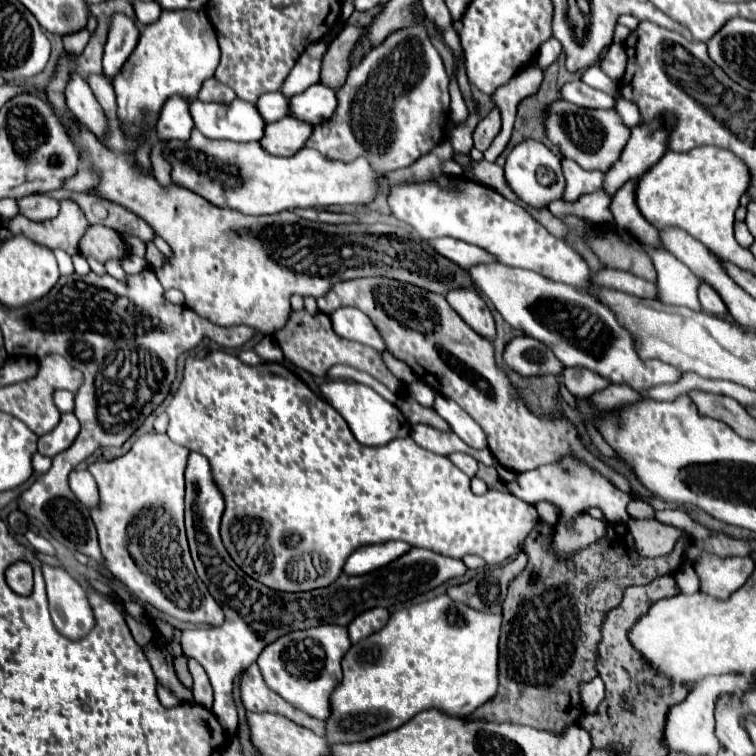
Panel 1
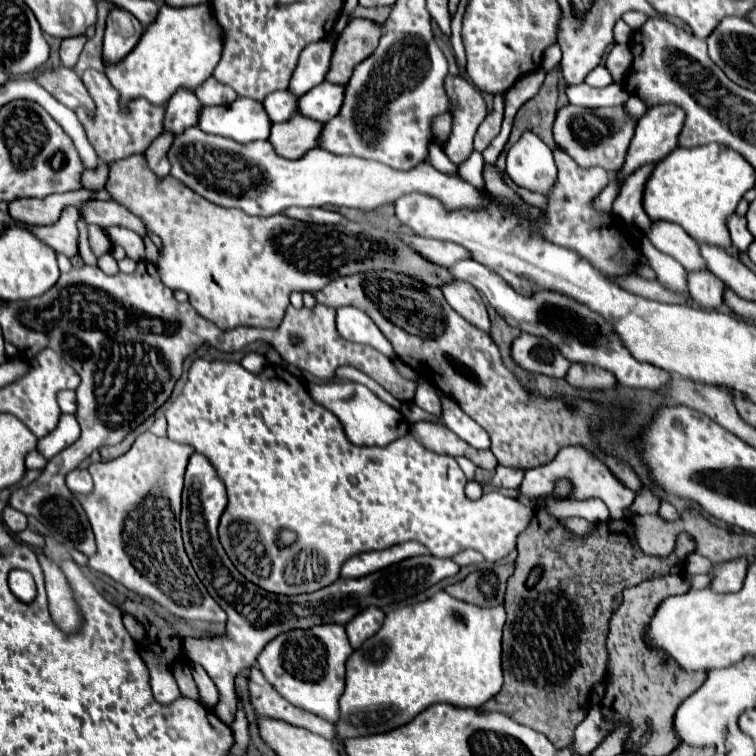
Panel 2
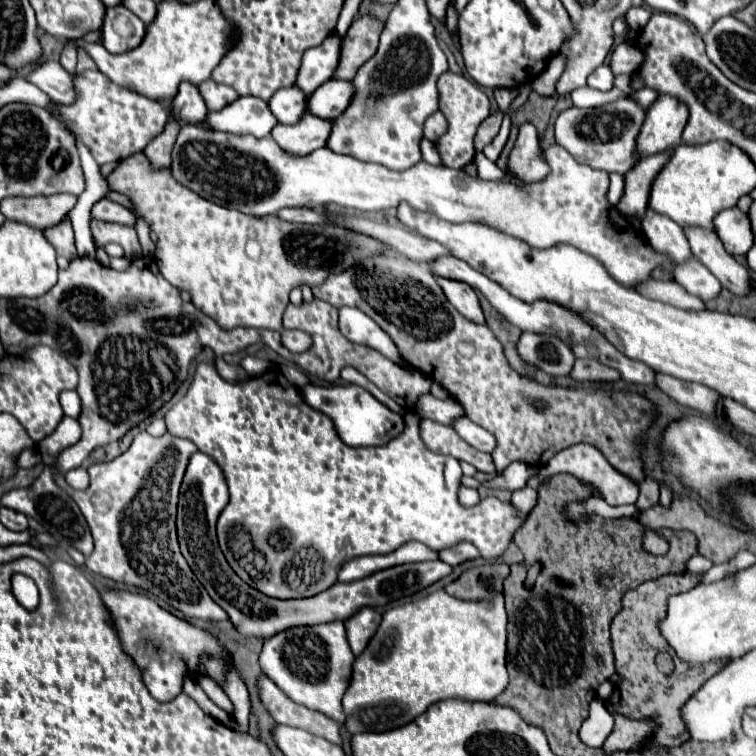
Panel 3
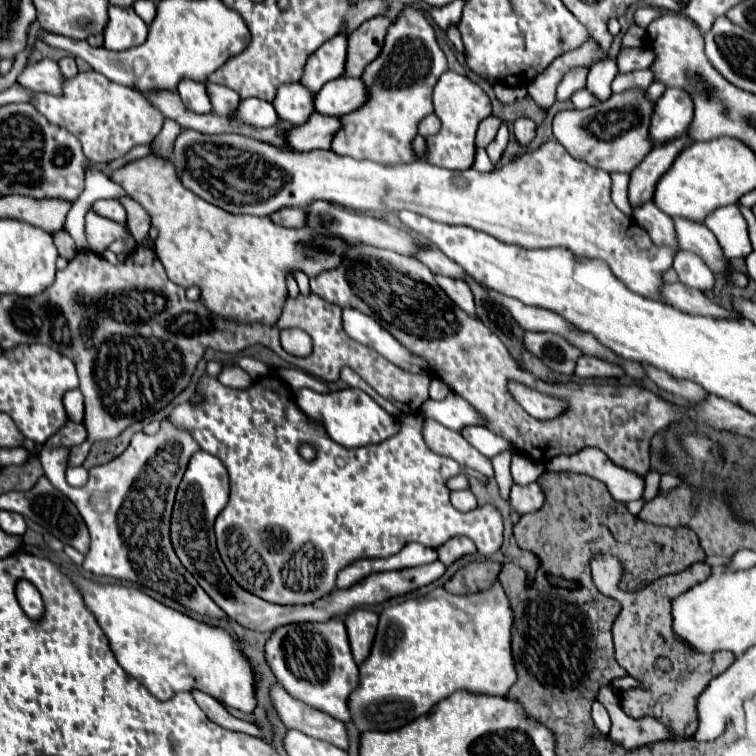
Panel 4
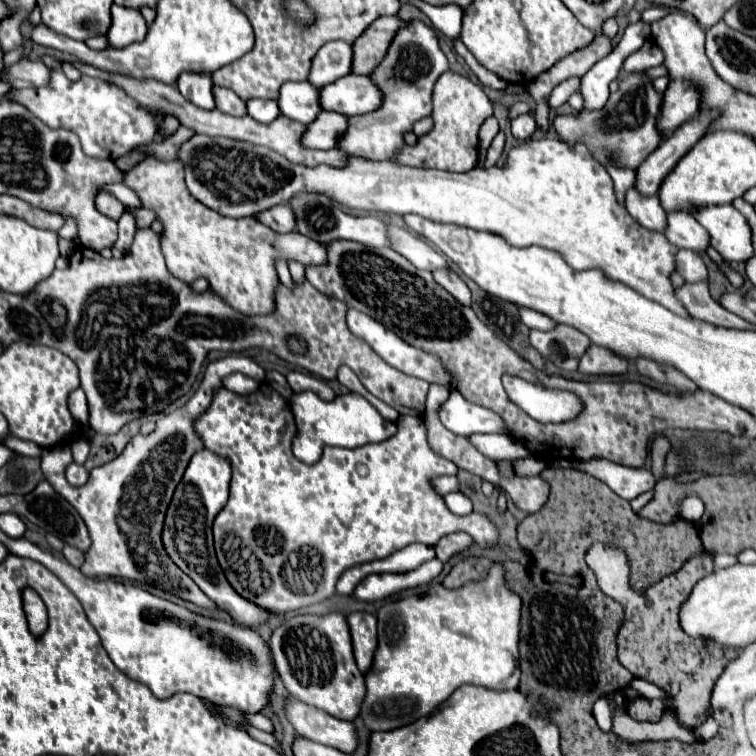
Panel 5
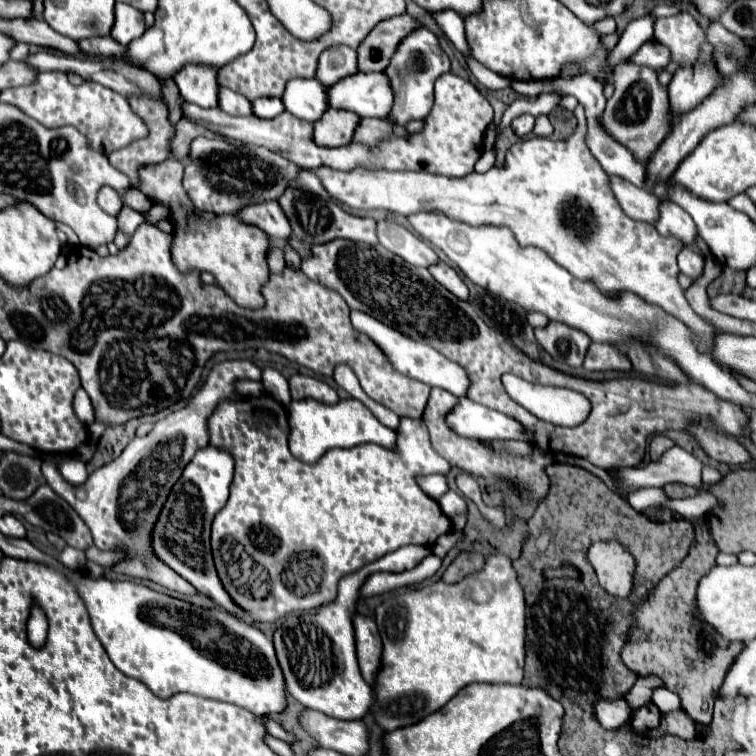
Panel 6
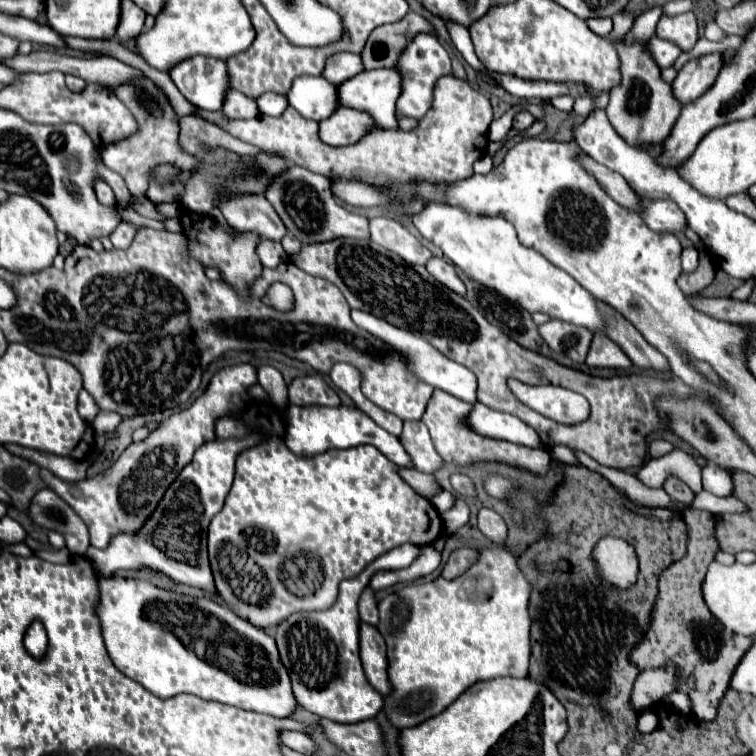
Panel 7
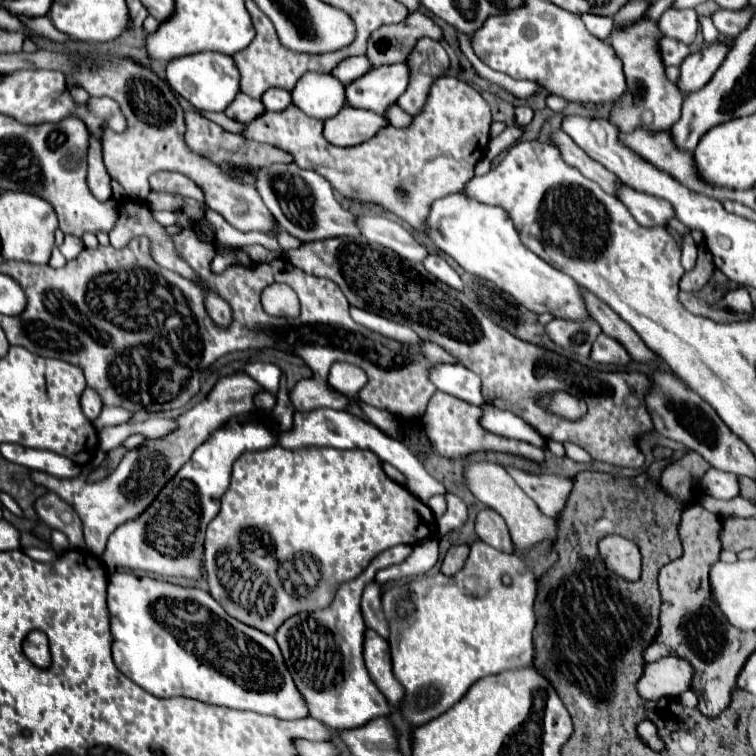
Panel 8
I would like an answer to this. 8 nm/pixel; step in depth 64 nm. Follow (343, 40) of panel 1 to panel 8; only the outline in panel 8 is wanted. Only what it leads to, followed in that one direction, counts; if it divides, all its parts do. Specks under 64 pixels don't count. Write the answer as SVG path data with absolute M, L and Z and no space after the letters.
M412 12L404 22L382 26L368 40L368 60L372 66L404 62L420 38L442 40L442 30L422 12Z

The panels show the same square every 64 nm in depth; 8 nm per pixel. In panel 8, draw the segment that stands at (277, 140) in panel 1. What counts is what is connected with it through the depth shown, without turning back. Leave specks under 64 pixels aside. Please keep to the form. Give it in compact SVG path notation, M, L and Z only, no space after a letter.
M346 106L336 118L324 122L324 138L334 146L356 146L374 138L388 120L370 110L356 110Z

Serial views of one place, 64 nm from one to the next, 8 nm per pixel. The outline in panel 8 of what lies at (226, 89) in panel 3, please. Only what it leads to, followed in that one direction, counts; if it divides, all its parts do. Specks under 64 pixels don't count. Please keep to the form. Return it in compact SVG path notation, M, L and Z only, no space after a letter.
M240 92L236 96L236 100L234 100L234 104L230 104L226 108L226 116L232 118L232 120L236 120L236 122L250 122L250 120L254 120L256 116L260 116L264 112L266 112L266 108L264 108L262 100L250 98L244 92Z

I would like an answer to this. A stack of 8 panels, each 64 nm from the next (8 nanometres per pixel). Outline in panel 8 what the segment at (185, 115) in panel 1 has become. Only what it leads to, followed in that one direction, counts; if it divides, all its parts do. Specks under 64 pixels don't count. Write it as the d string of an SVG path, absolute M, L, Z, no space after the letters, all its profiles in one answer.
M200 52L170 60L166 68L166 82L176 94L188 100L200 112L224 112L240 92L240 72L232 56L222 52Z

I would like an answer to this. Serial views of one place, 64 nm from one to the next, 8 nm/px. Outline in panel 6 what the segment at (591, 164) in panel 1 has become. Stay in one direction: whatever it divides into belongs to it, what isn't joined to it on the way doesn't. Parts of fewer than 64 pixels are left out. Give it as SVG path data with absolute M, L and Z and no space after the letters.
M624 60L616 66L614 76L616 88L612 98L606 102L606 110L600 118L608 132L626 148L632 148L636 156L652 156L658 144L668 136L672 126L672 110L668 100L668 88L658 82L658 72L648 66L638 66L632 60Z

